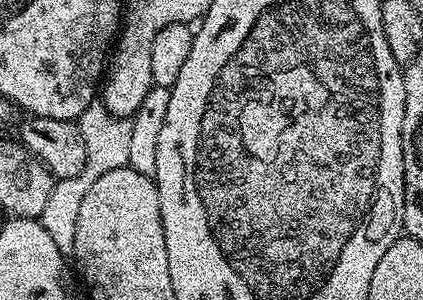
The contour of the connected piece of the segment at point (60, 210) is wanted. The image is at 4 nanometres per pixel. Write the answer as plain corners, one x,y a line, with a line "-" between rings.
96,101
81,113
78,119
81,129
81,137
85,137
85,169
77,173
77,177
58,180
49,193
49,201
45,204
45,209
39,214
39,224
53,237
53,245
65,257
70,256
75,250
75,238
77,237
77,217
81,210
81,201
85,201
85,193
89,193
93,181
97,177
102,177
113,169
121,169
128,166
129,157
129,133
131,132
131,119
127,117
116,117
110,115
102,102

